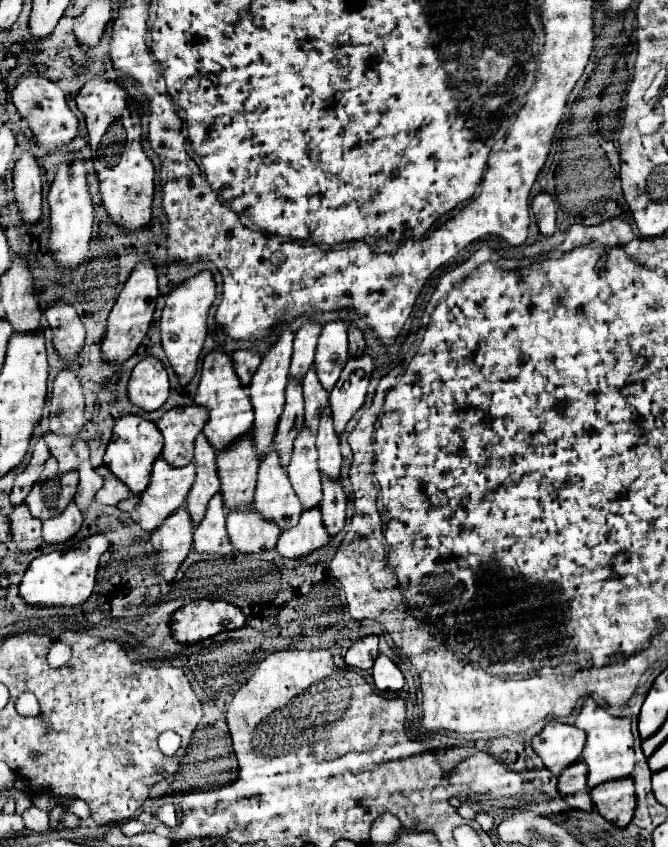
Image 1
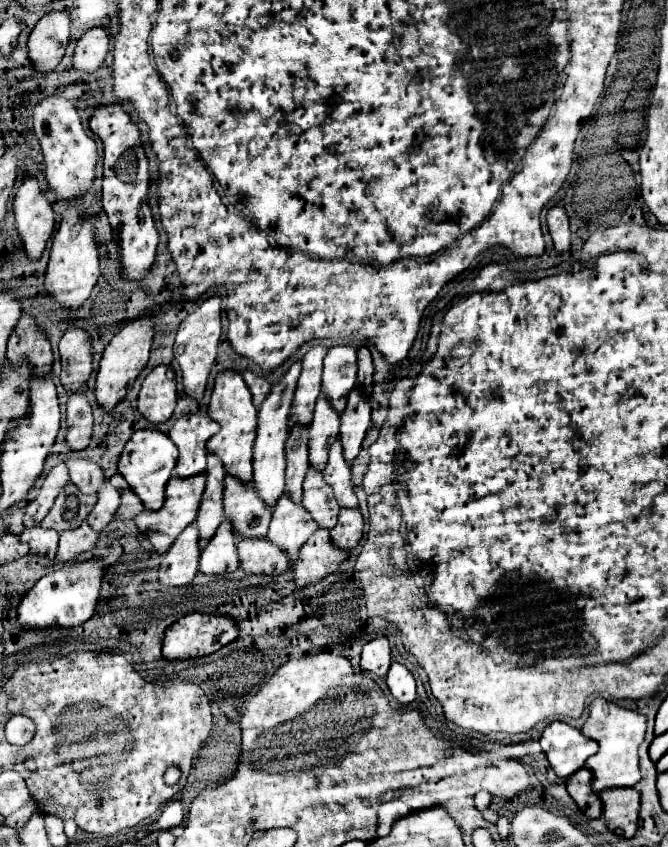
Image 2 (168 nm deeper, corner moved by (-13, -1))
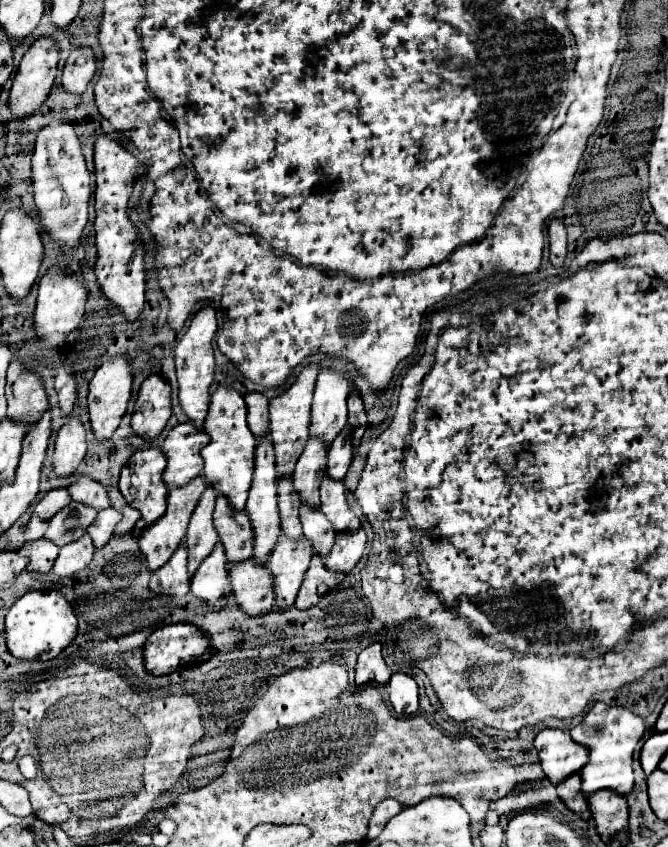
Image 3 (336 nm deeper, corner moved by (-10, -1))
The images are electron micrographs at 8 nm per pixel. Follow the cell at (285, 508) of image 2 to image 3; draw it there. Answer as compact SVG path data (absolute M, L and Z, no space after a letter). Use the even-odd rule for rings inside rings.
M281 535L277 547L273 549L273 555L269 557L269 573L273 577L273 589L275 589L275 609L285 611L293 607L297 591L303 583L305 571L311 561L311 547L305 543L305 537L299 541L285 539Z

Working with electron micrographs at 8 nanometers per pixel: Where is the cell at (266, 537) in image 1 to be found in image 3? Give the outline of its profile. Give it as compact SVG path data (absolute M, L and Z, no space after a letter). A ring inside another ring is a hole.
M253 559L237 563L229 569L229 579L237 607L249 615L259 617L273 609L273 583L267 567L257 567Z

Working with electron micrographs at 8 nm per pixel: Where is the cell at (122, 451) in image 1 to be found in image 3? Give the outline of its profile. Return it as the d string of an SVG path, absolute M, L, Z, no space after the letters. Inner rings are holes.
M141 449L141 451L135 451L131 461L121 471L121 479L119 479L117 487L123 493L123 497L127 499L127 503L141 513L141 521L135 525L133 537L139 537L143 529L153 525L165 513L167 485L163 483L163 477L161 477L161 473L165 469L165 463L167 463L167 459L165 459L161 449Z

